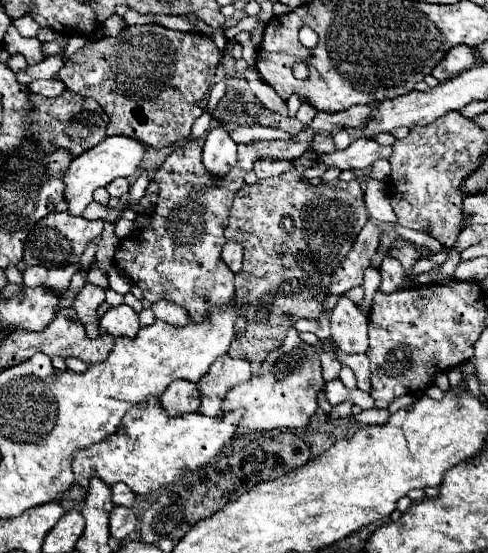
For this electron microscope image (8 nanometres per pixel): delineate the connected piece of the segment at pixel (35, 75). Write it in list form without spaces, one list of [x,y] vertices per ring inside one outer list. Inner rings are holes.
[[[56,54],[56,56],[50,56],[50,58],[44,58],[40,64],[36,66],[30,66],[22,72],[16,74],[16,80],[24,82],[24,84],[30,84],[34,80],[40,80],[40,78],[56,78],[58,70],[64,66],[64,54]]]

